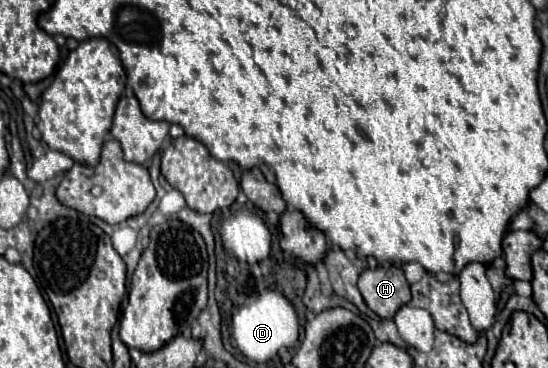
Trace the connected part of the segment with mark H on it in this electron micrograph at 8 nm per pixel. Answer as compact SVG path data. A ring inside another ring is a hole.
M380 265L376 269L362 271L358 289L366 305L382 319L390 319L402 305L410 301L410 285L402 267Z

